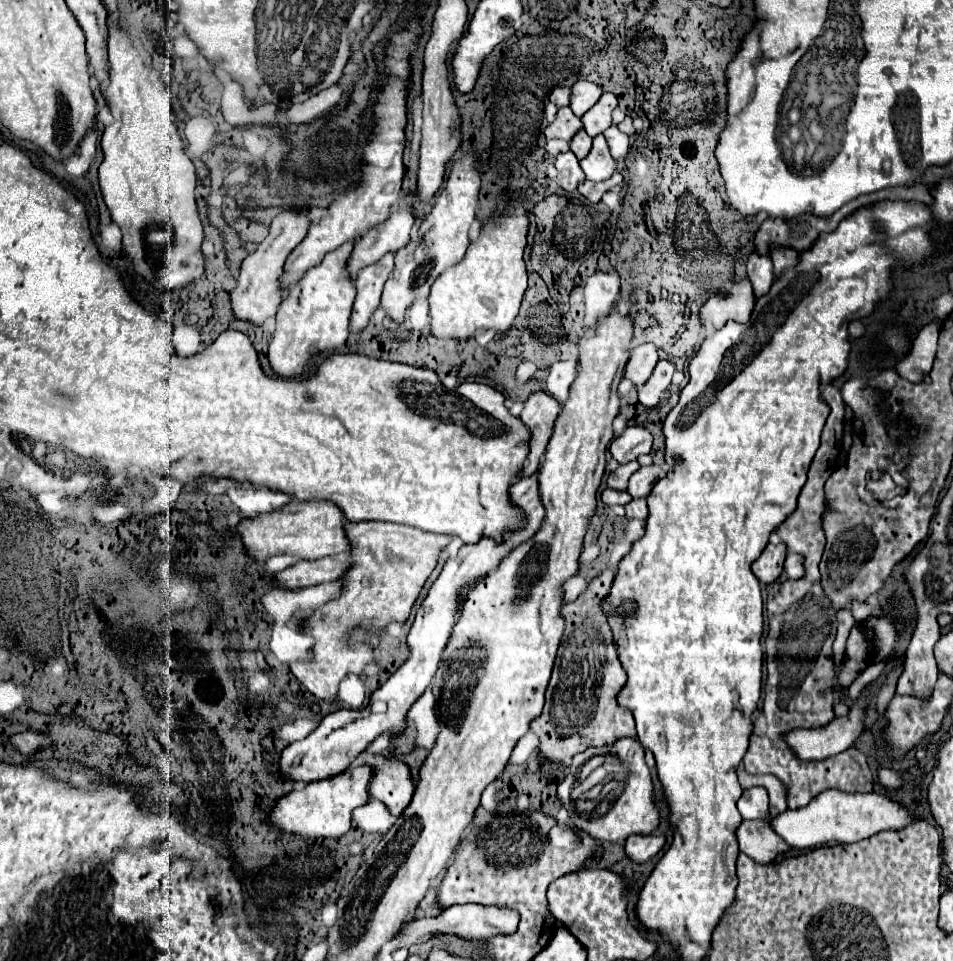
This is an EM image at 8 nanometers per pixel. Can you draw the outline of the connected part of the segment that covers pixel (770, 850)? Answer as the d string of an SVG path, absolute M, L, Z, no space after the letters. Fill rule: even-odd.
M759 820L741 822L737 830L737 840L741 852L745 852L747 856L751 856L761 864L774 862L778 856L785 856L791 850L791 847L769 828L767 822L759 822Z

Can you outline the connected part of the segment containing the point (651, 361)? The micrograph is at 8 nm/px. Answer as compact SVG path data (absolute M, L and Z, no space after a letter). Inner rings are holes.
M647 342L631 350L631 356L625 366L625 378L629 378L633 384L645 384L649 376L653 374L653 368L657 364L657 346Z

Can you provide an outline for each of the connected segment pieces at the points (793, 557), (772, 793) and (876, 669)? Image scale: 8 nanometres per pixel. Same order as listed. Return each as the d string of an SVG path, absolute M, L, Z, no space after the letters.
M789 554L783 570L785 570L787 578L801 578L803 576L803 558L797 554Z
M741 768L737 770L737 776L739 776L739 782L741 782L743 788L763 786L769 792L771 812L773 814L779 814L779 812L783 812L787 808L787 804L785 804L785 788L783 788L783 784L775 776L751 776L751 774L747 774Z
M883 662L869 665L849 687L849 697L856 699L866 685L872 683L880 676L885 666L886 664Z

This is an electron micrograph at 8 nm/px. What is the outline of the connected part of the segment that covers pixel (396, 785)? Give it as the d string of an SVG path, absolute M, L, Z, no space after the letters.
M373 754L369 760L373 768L373 780L369 780L369 794L381 800L391 814L399 816L413 796L413 784L409 768L403 762L391 762L381 754Z

